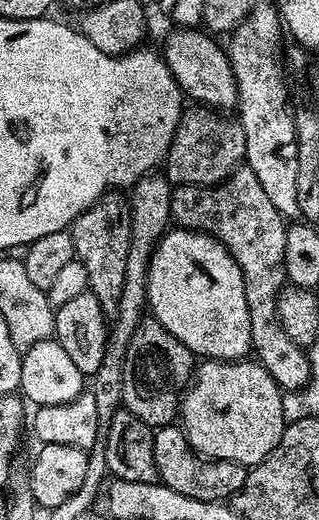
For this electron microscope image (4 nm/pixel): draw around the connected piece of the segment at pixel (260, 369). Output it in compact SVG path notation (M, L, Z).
M254 358L203 359L193 369L192 375L194 381L191 382L190 389L180 396L180 427L186 433L187 442L199 456L207 460L231 460L243 466L253 466L259 464L268 454L272 454L272 450L276 450L288 423L282 405L284 392L263 364Z

